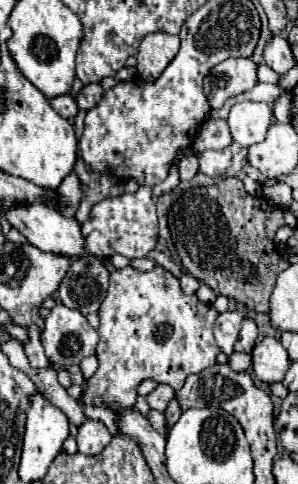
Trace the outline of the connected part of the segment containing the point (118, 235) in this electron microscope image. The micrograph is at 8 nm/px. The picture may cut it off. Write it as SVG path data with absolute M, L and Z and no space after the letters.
M141 185L137 193L123 193L113 199L103 199L93 205L89 219L81 223L81 233L85 239L85 251L99 257L111 259L115 253L127 259L145 257L157 243L157 211L151 201L153 187Z

